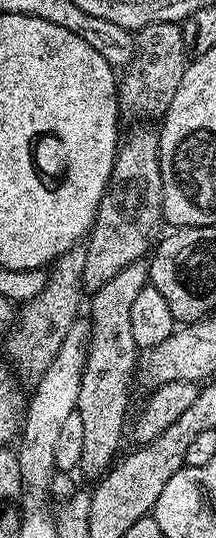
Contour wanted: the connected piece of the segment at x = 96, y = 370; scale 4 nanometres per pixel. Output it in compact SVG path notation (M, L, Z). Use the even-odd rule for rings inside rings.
M138 260L118 271L110 283L91 294L90 346L76 404L76 413L82 415L83 428L82 459L78 469L91 479L103 477L112 468L121 452L120 440L124 433L126 437L124 412L128 409L128 388L132 381L134 385L138 373L138 350L130 328L130 310L138 291L147 284L148 265Z

